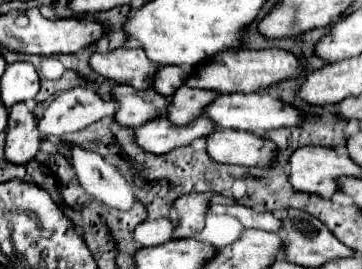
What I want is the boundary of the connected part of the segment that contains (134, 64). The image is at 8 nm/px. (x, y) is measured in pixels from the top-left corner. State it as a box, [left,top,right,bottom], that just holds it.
[89,48,159,90]

